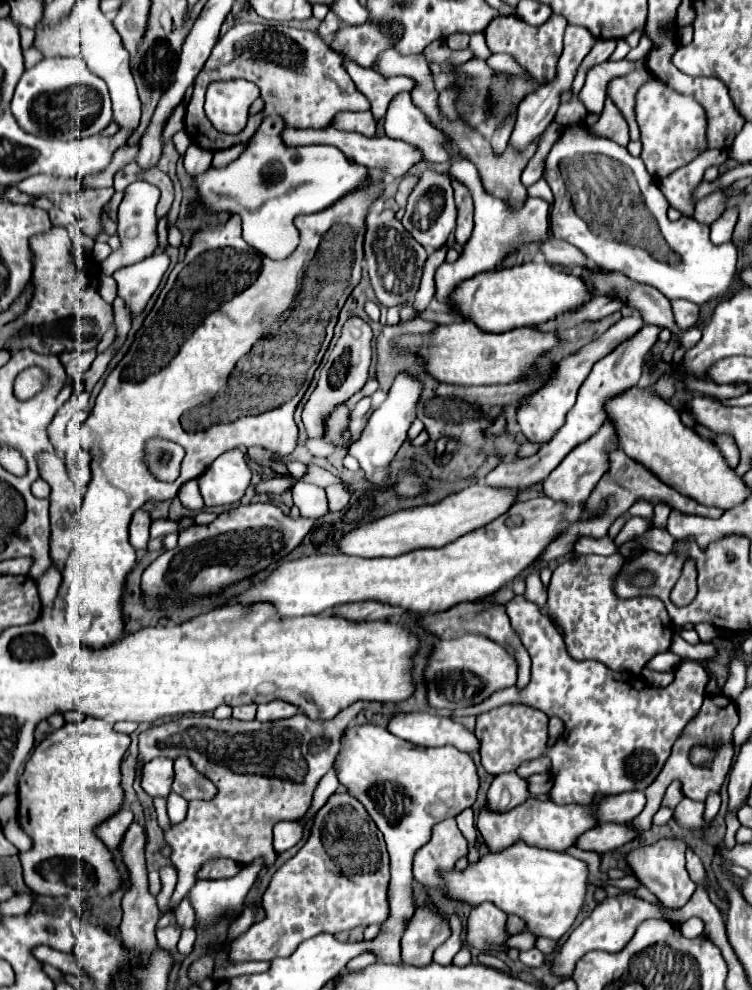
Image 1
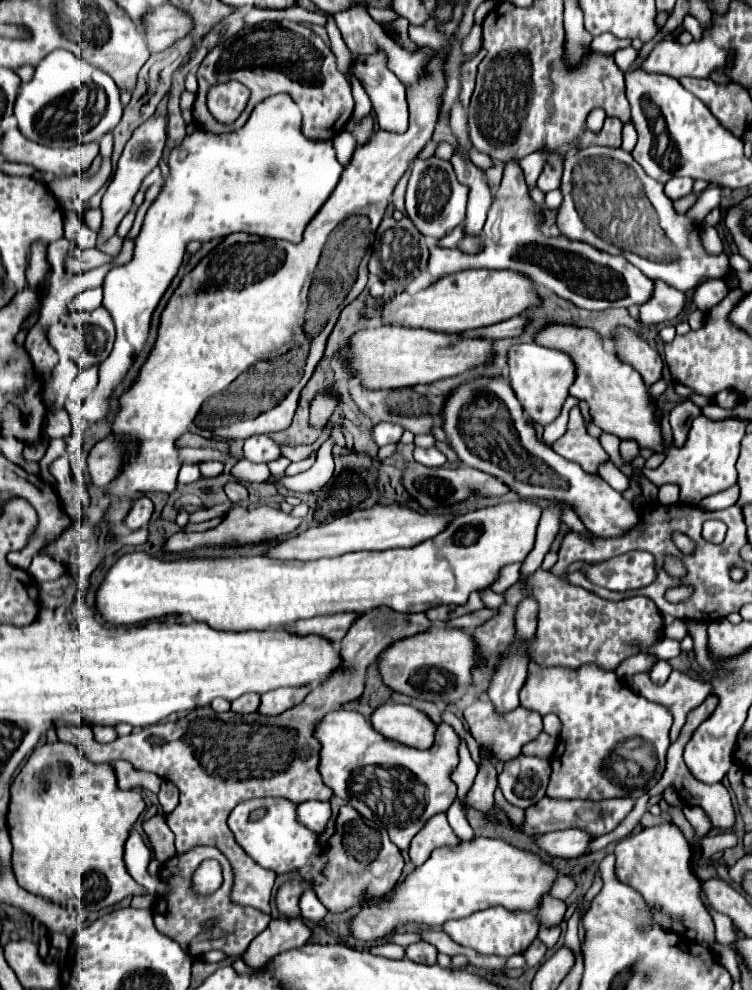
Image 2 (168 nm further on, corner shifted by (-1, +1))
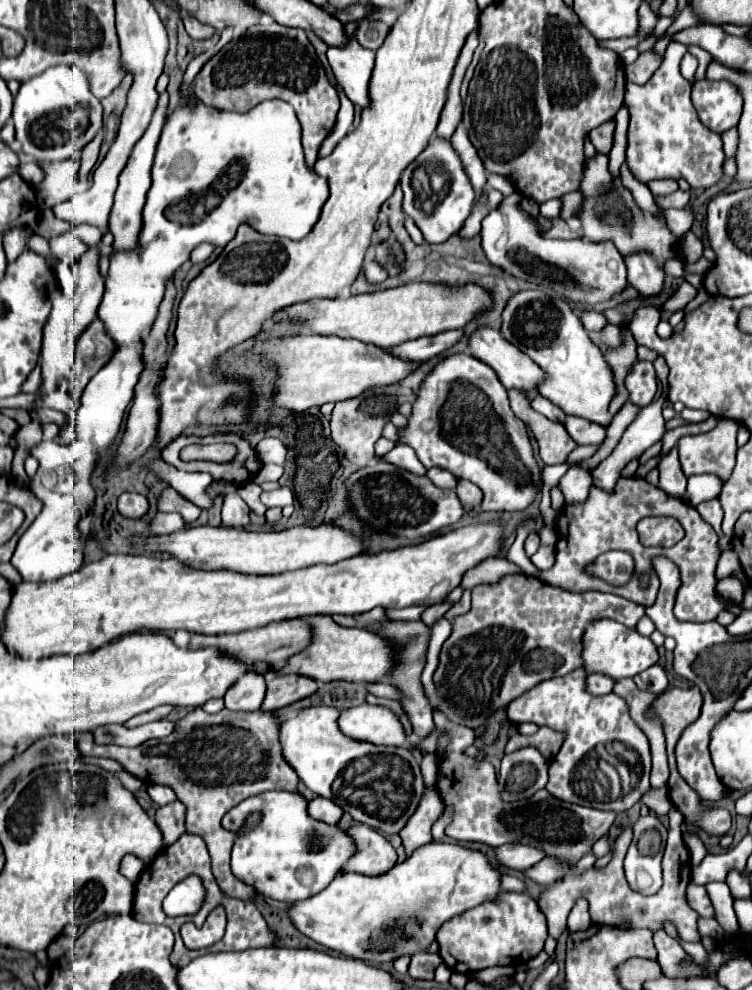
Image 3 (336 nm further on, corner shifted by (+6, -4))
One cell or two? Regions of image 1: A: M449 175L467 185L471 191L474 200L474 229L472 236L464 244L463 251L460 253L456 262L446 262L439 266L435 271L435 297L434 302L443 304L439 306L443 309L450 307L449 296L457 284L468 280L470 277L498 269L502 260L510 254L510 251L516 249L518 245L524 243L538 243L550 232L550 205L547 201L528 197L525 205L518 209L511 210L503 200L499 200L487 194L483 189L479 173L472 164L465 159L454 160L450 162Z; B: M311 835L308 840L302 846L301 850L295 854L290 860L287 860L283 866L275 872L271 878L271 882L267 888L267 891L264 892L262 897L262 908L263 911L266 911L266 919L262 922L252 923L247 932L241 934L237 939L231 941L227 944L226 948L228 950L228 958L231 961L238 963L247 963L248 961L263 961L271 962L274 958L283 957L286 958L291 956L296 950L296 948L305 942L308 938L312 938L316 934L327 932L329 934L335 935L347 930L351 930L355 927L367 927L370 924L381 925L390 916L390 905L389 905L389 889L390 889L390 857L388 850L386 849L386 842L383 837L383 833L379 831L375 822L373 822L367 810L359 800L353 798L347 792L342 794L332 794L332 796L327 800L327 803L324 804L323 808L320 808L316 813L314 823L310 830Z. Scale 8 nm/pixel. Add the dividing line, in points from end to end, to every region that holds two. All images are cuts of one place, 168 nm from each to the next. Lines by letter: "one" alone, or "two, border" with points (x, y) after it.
A: one
B: one

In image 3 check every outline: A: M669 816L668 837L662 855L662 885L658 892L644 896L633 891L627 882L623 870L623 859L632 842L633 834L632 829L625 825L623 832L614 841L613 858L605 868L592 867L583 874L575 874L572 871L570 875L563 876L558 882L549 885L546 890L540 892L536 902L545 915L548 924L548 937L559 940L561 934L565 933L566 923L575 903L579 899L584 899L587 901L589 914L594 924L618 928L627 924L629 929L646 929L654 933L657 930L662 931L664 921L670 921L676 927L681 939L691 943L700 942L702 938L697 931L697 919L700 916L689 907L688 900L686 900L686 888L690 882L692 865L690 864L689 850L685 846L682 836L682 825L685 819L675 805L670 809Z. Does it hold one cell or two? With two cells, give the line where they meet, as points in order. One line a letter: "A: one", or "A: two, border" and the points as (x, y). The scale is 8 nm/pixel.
A: one

